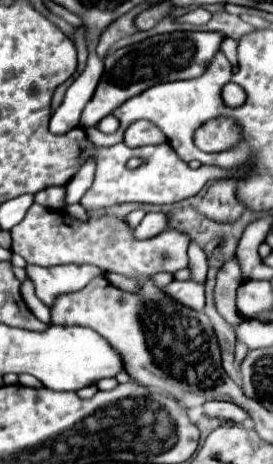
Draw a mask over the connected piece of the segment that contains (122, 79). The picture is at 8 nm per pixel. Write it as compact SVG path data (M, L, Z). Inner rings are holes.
M171 32L157 34L143 42L121 48L109 56L105 56L105 72L103 78L81 114L81 128L97 126L99 120L117 110L125 100L141 94L143 90L171 80L191 80L203 76L211 58L219 52L225 34L221 32Z

